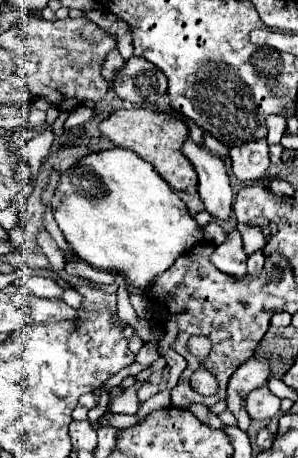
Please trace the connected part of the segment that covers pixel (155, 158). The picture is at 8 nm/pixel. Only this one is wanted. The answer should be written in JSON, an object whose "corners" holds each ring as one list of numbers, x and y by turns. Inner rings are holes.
{"corners":[[132,106,122,108,114,114,110,114,106,120,100,122,100,132,114,142,116,146,134,150,140,158,146,158,154,166,154,170,170,184,172,190,192,190,198,184,194,168,190,168,190,162,182,156,182,140,188,136,188,128,182,120,170,118,168,114,154,112,148,108]]}

